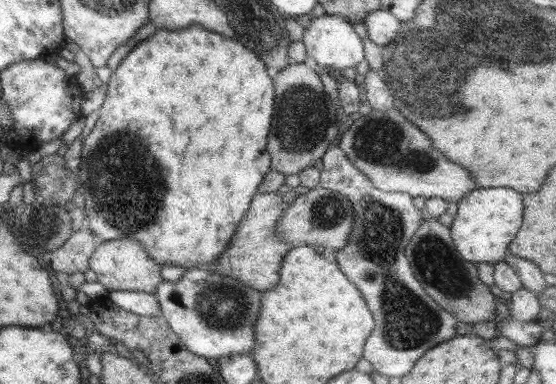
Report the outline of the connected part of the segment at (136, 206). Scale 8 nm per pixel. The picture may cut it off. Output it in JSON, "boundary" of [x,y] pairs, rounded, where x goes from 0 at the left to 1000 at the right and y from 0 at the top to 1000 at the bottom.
{"boundary":[[[342,65],[317,83],[282,76],[273,94],[248,109],[196,198],[183,276],[174,286],[176,307],[147,372],[144,432],[137,448],[137,464],[144,464],[144,477],[135,479],[147,479],[147,490],[151,474],[158,479],[158,500],[144,490],[138,523],[162,573],[156,596],[160,609],[176,615],[185,628],[237,620],[255,635],[264,667],[286,695],[302,688],[302,693],[336,701],[353,688],[381,688],[406,651],[406,635],[423,604],[426,581],[439,565],[468,471],[486,440],[486,409],[475,359],[489,318],[489,276],[493,276],[489,201],[475,167],[460,151],[460,141],[453,141],[439,120],[428,120],[428,109],[371,83],[360,73],[360,65]]]}

